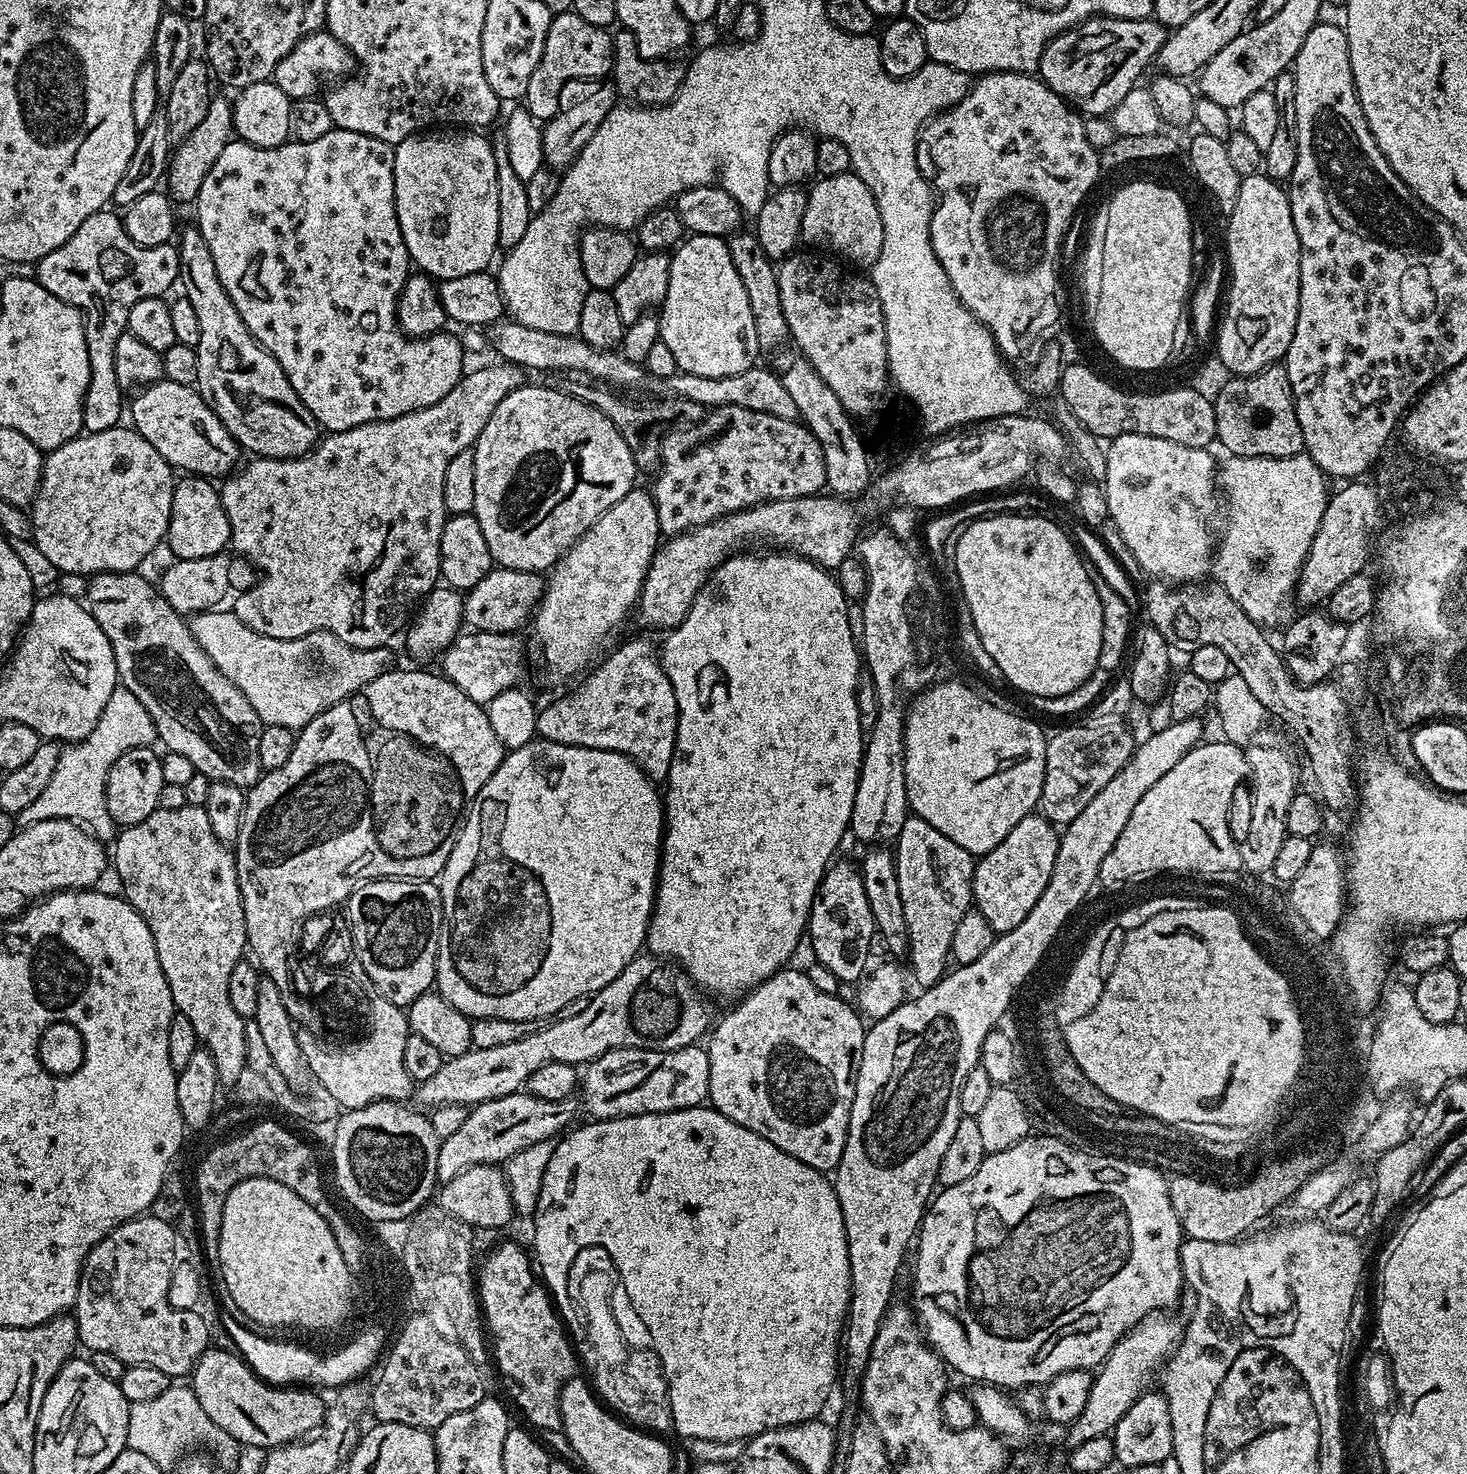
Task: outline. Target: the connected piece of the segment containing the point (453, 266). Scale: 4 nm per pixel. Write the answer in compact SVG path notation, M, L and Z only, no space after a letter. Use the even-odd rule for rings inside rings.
M421 130L414 136L408 136L394 148L394 198L396 199L396 213L398 226L402 230L402 238L406 242L409 261L419 271L425 272L433 280L449 280L462 278L462 274L474 274L485 271L489 267L492 255L498 252L500 235L498 234L498 166L494 162L492 140L484 137L480 130Z

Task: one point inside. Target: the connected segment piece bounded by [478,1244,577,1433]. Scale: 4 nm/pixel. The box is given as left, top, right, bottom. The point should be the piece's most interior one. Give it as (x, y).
(532, 1350)

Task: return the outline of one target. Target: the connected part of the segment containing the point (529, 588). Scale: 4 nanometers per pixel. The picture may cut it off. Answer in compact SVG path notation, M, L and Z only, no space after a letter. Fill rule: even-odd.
M493 567L486 578L478 582L478 586L467 589L464 596L464 624L478 632L515 633L520 630L516 628L533 619L536 606L544 597L545 587L546 580L541 573Z

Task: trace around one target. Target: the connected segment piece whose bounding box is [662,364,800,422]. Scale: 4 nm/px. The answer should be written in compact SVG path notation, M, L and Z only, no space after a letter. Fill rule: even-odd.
M755 364L742 371L741 374L730 375L722 379L710 379L704 378L702 375L677 372L664 380L662 386L670 391L667 393L681 399L698 402L705 408L722 405L742 406L743 409L773 414L776 418L798 422L800 420L798 406L795 405L794 398L790 397L790 392L782 385L779 375L775 371L770 372L768 369L760 367Z

